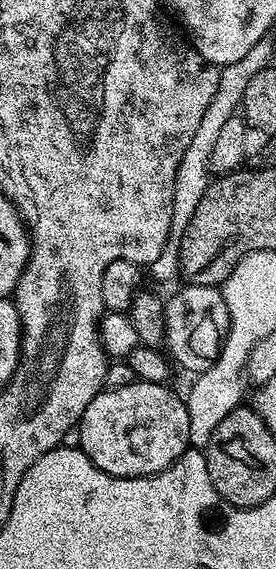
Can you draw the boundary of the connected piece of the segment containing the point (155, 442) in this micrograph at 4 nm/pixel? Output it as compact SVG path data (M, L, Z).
M136 380L124 386L102 390L91 401L89 408L85 408L85 416L79 421L78 449L87 454L91 463L101 468L101 472L115 478L145 478L169 468L191 446L186 401L180 395L178 398L169 387L170 385L164 383Z

